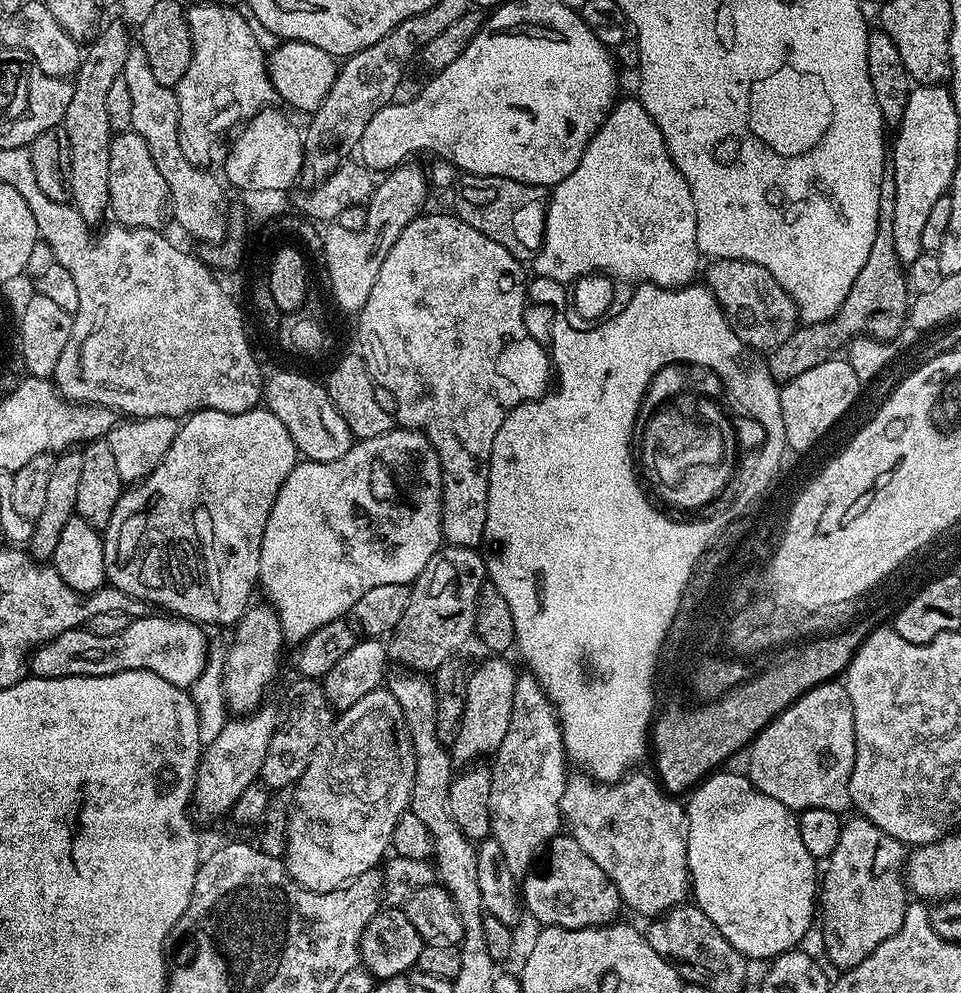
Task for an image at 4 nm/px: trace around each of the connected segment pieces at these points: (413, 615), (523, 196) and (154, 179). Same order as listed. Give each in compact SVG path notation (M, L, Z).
M441 546L410 585L410 603L386 644L389 657L400 663L397 665L421 674L435 673L442 662L453 659L456 651L473 639L478 590L485 582L486 560L477 549Z
M469 176L459 177L456 184L455 215L462 222L474 226L494 238L498 246L506 246L510 254L521 262L535 261L544 241L544 213L546 211L546 192L539 184L527 184L511 180L505 176Z
M116 132L110 146L110 194L108 195L110 216L115 223L125 228L163 229L170 220L170 201L166 178L154 166L150 158L150 146L137 132Z

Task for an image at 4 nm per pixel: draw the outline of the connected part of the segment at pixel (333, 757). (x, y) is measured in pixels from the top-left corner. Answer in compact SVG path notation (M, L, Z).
M381 686L370 690L370 694L366 694L366 698L358 698L358 702L354 702L354 706L343 709L333 719L332 725L326 729L310 758L310 766L306 766L302 778L294 785L292 810L288 818L288 849L284 851L282 857L285 868L292 875L292 880L298 882L306 890L329 892L330 890L338 890L342 885L349 884L351 880L357 880L362 874L373 871L377 867L376 863L384 855L389 855L394 826L398 826L398 818L402 818L402 814L409 811L412 803L415 765L414 746L410 738L410 730L406 726L406 718L402 714L402 706L398 706L398 698L394 698L394 694L390 694L387 687Z

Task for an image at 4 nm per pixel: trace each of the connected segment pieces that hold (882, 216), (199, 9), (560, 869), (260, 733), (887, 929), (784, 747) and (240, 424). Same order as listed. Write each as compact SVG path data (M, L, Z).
M888 166L882 174L878 224L874 246L870 246L870 258L866 258L862 270L858 270L850 294L846 294L842 306L833 314L831 320L796 327L790 338L782 342L782 346L767 353L766 363L775 380L793 380L798 374L804 374L806 370L833 359L855 336L887 336L896 331L904 304L910 298L910 289L905 269L898 258L898 250L894 250L893 218L894 170Z
M196 4L187 13L192 57L186 74L182 74L174 89L180 107L180 141L182 154L190 162L208 166L220 148L220 139L241 121L247 122L269 107L277 94L268 77L265 49L254 38L250 26L246 26L240 11L224 4Z
M557 834L544 849L542 859L534 870L523 877L522 904L527 915L529 912L537 920L537 925L550 928L597 928L600 924L613 923L622 909L622 901L614 882L610 882L602 866L598 866L598 862L594 862L594 858L590 858L582 846L578 846L571 834Z
M268 707L230 718L222 726L222 734L214 742L203 745L190 805L197 821L216 820L223 812L229 813L242 790L260 780L262 762L266 762L266 750L270 750L270 738L278 719L277 709Z
M856 814L853 817L853 820L844 820L838 846L834 846L828 855L828 869L825 872L823 869L822 883L818 888L818 908L822 916L824 912L824 952L828 955L827 963L832 963L836 970L853 968L862 962L862 958L870 958L890 934L900 929L910 903L910 889L906 883L906 846L898 838L890 838L886 830L878 830L878 826L864 816Z
M843 683L819 684L799 696L757 734L747 756L746 775L755 788L762 790L762 794L770 794L770 798L778 798L793 813L808 808L847 813L852 808L850 774L854 770L856 735L854 710Z
M257 406L249 412L219 412L202 408L191 413L177 427L174 442L170 442L170 450L162 458L162 462L143 480L125 487L118 498L118 506L114 506L114 514L110 514L110 522L102 530L104 538L104 574L111 587L122 590L139 600L145 600L150 606L158 607L168 614L175 614L185 620L195 620L201 626L208 624L235 625L250 607L253 599L252 587L257 587L260 578L260 555L262 554L262 534L266 530L266 518L270 518L270 510L274 506L274 498L278 498L278 490L282 490L282 482L294 470L298 463L298 453L286 426L274 418L267 407Z

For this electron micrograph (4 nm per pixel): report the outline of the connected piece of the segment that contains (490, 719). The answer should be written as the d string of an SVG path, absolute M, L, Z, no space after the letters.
M492 654L477 666L473 672L469 671L466 676L464 686L464 709L462 710L462 718L460 726L456 729L455 736L450 741L450 751L452 759L457 765L468 766L479 756L495 753L498 746L502 746L502 738L506 738L506 729L510 726L510 714L514 710L514 686L518 675L517 669L512 669L512 664L500 654Z

